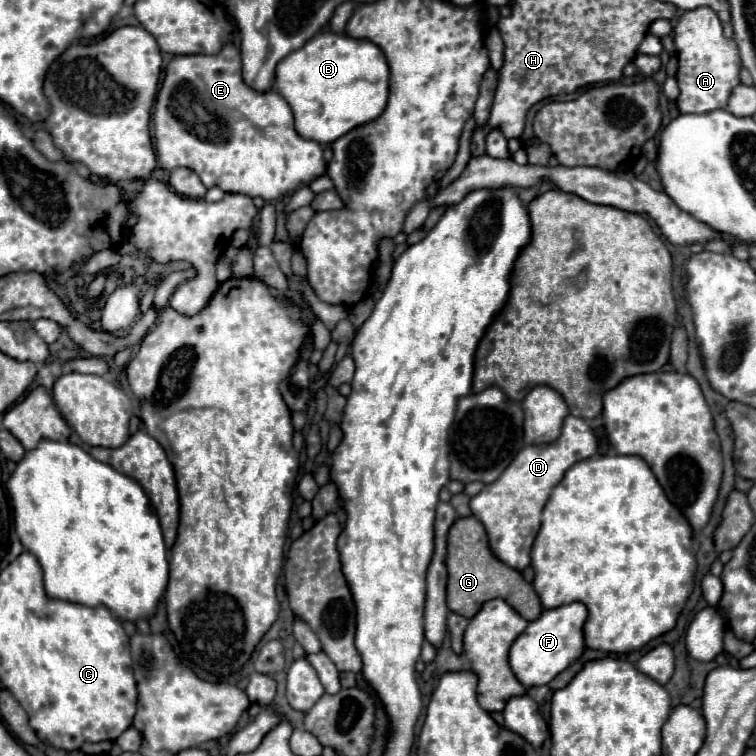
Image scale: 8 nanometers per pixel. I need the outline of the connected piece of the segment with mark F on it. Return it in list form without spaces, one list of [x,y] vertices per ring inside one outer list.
[[[572,602],[560,608],[544,610],[538,620],[532,620],[528,624],[528,628],[516,638],[516,642],[510,648],[510,668],[514,670],[522,686],[532,688],[548,684],[582,656],[586,648],[584,644],[586,618],[588,618],[588,608],[584,608],[584,604],[580,602]]]

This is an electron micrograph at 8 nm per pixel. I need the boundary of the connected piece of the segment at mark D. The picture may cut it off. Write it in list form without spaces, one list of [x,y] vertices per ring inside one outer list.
[[[566,416],[562,434],[552,444],[540,446],[524,446],[512,464],[500,474],[500,478],[492,484],[486,484],[472,500],[472,514],[486,526],[490,532],[490,548],[492,552],[508,566],[516,570],[524,570],[530,566],[530,550],[534,546],[536,534],[540,530],[540,512],[548,502],[554,486],[564,478],[564,472],[596,454],[598,442],[592,428],[586,420],[576,416]]]

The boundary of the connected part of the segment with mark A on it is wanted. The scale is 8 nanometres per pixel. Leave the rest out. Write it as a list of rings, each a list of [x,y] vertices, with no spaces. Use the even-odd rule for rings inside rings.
[[[700,6],[694,10],[684,12],[678,18],[674,28],[674,44],[678,50],[678,86],[680,96],[676,100],[678,110],[686,112],[710,112],[724,108],[728,96],[736,84],[740,84],[738,70],[740,70],[740,56],[736,52],[736,44],[722,34],[722,22],[718,14],[710,6]]]

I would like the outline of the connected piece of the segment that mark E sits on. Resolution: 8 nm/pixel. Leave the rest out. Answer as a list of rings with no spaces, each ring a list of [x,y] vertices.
[[[232,42],[224,44],[216,56],[174,56],[166,66],[166,76],[154,106],[154,148],[158,166],[164,170],[186,166],[200,176],[206,188],[218,186],[224,192],[238,192],[252,198],[260,196],[264,200],[276,200],[278,196],[292,194],[296,188],[326,174],[320,144],[298,136],[294,130],[294,116],[286,100],[274,90],[258,94],[244,84],[240,52]]]

